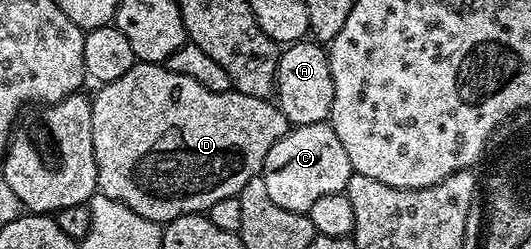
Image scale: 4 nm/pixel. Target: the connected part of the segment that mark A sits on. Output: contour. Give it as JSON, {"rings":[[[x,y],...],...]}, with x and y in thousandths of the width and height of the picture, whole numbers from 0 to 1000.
{"rings":[[[589,157],[539,177],[529,197],[529,233],[522,241],[518,418],[533,446],[546,506],[601,502],[618,490],[629,398],[631,333],[623,317],[618,209]]]}

